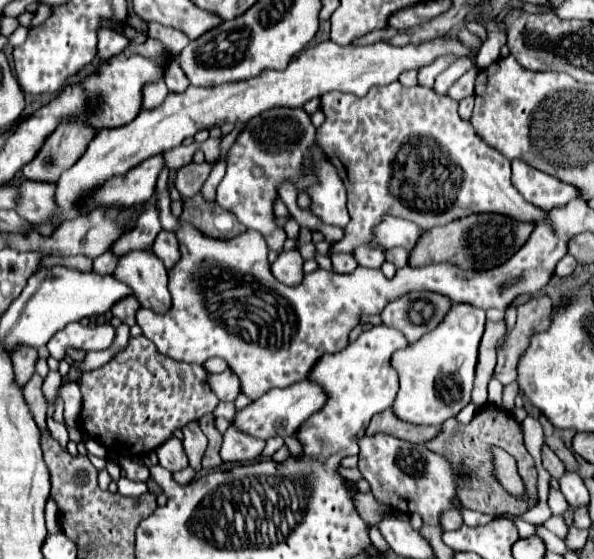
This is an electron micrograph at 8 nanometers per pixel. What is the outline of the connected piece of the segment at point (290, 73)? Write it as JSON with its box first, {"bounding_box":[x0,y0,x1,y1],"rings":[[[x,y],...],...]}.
{"bounding_box":[31,37,477,237],"rings":[[[435,37],[423,41],[419,45],[403,45],[395,47],[389,43],[373,43],[365,47],[341,47],[333,41],[323,41],[313,47],[303,49],[283,71],[269,69],[245,81],[243,95],[243,81],[225,83],[217,87],[189,87],[185,93],[169,93],[165,103],[157,109],[141,109],[141,113],[129,123],[119,129],[103,129],[95,133],[95,139],[87,145],[81,159],[67,169],[55,185],[55,205],[59,213],[41,225],[31,225],[43,237],[49,237],[59,223],[83,217],[85,211],[81,209],[83,201],[97,189],[101,189],[113,177],[125,177],[129,169],[137,167],[141,161],[179,147],[185,137],[193,137],[201,129],[221,127],[223,123],[243,125],[245,121],[257,117],[259,113],[273,109],[273,107],[301,107],[309,99],[319,97],[329,91],[347,91],[355,95],[365,95],[367,89],[373,85],[389,85],[399,79],[403,71],[421,69],[435,63],[439,57],[453,55],[455,59],[471,59],[477,67],[477,51],[465,45],[455,37]]]}

